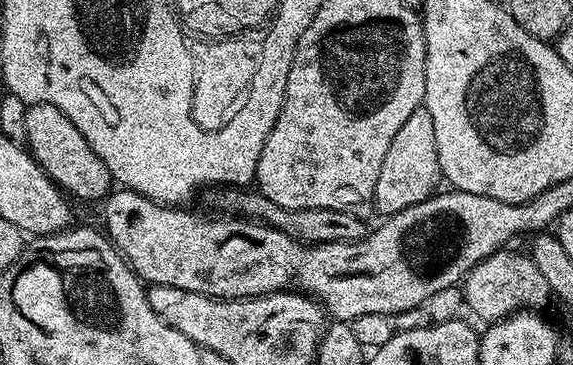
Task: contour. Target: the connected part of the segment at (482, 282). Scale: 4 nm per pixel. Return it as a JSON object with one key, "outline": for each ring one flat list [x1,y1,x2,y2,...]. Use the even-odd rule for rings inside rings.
{"outline":[[505,247,482,259,473,267,462,282,464,301,484,320,484,323,501,321,521,311,540,311,550,298,546,275,538,271,527,252,515,253,512,247]]}

